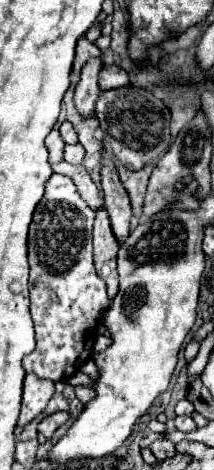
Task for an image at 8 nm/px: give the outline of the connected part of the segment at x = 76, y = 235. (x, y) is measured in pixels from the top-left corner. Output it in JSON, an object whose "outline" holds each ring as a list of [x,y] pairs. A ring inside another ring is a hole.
{"outline":[[[51,174],[29,228],[29,294],[37,348],[23,358],[23,368],[39,378],[67,380],[89,360],[97,326],[111,304],[105,282],[93,266],[93,220],[95,212],[79,196],[73,180],[63,174]]]}

